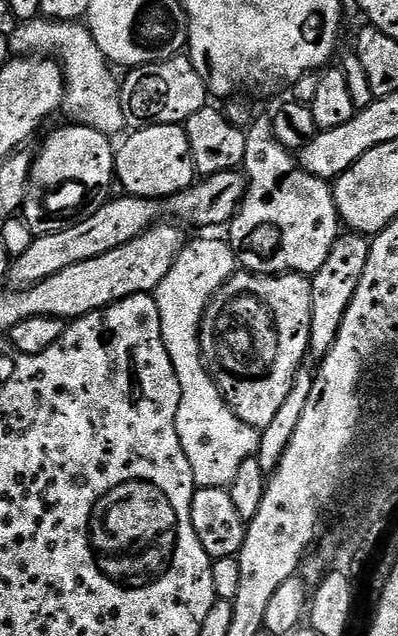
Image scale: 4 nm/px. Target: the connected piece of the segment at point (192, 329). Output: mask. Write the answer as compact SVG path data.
M191 238L176 257L168 277L152 292L160 309L160 329L168 357L180 381L180 409L176 413L176 433L192 465L198 487L225 487L238 475L246 459L257 452L260 431L250 427L226 404L222 390L206 369L202 357L202 318L214 294L236 274L234 250L225 238Z

